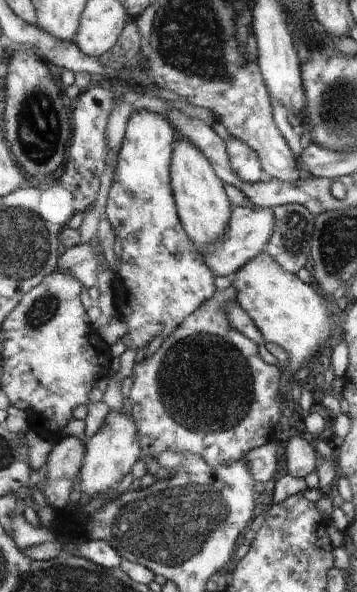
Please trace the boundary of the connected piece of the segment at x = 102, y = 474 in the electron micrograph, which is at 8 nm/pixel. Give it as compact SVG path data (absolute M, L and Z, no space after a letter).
M111 410L101 424L98 432L90 435L90 440L84 443L85 457L79 472L79 483L83 493L89 497L104 495L130 473L134 462L139 460L141 444L137 435L137 426L133 417L126 415L123 410Z

